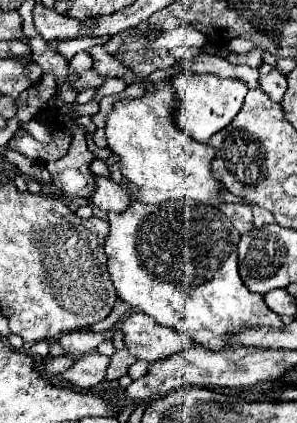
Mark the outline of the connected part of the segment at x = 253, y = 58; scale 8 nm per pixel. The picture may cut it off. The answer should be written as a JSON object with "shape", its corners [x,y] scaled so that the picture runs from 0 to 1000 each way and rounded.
{"shape":[[[845,116],[838,125],[811,125],[811,130],[778,125],[764,139],[771,139],[778,149],[791,149],[791,154],[838,154],[838,158],[865,163],[865,158],[879,158],[879,149],[886,149],[886,121],[879,121],[879,116]]]}

